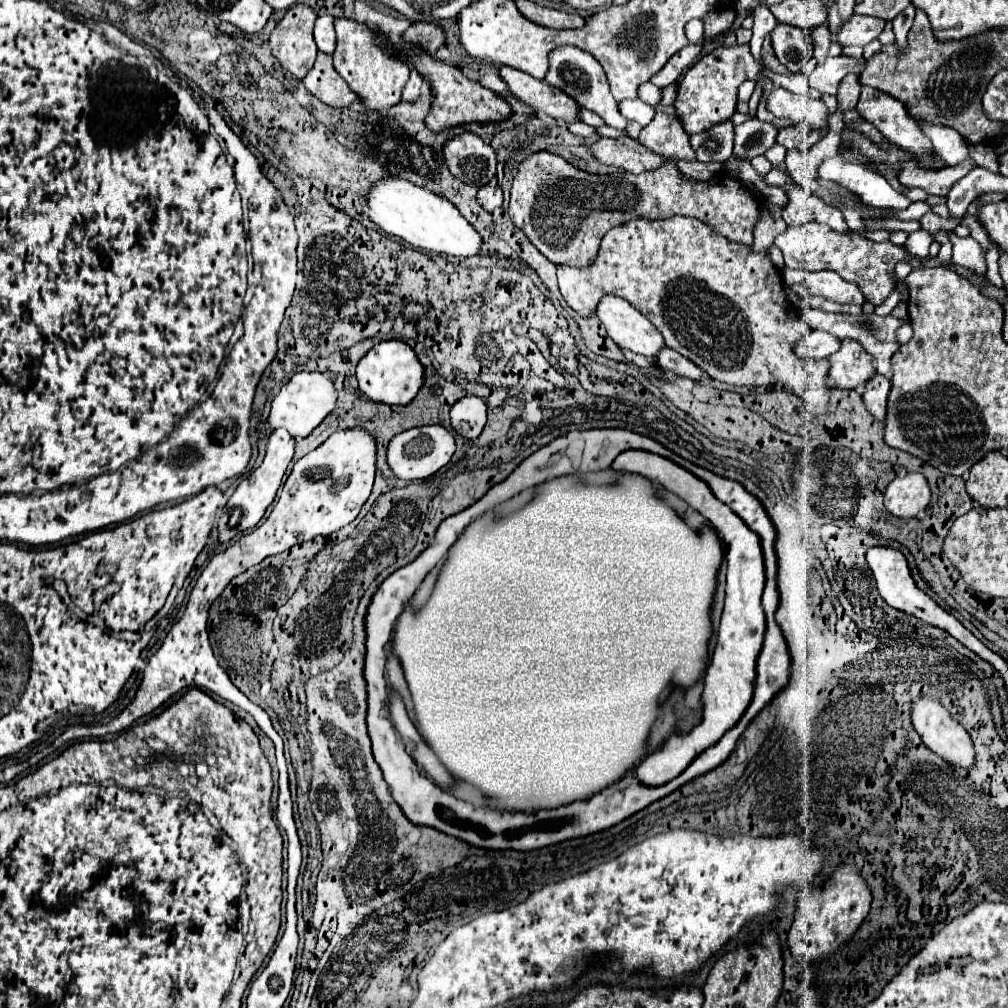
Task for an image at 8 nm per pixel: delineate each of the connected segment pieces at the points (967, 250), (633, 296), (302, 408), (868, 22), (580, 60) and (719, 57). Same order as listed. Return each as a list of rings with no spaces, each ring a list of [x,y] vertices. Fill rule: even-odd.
[[[948,233],[948,237],[954,245],[952,263],[974,269],[978,275],[986,275],[986,251],[980,247],[980,243],[972,237],[958,237],[956,233]]]
[[[670,217],[670,221],[630,221],[630,223],[624,223],[620,227],[614,227],[610,229],[604,237],[602,237],[602,243],[600,243],[600,249],[598,249],[598,255],[594,259],[594,263],[590,267],[584,267],[584,269],[578,269],[578,267],[566,267],[566,265],[560,265],[558,267],[558,285],[560,285],[560,293],[562,293],[562,299],[568,303],[570,309],[574,309],[580,317],[590,317],[592,313],[596,313],[596,307],[600,303],[602,297],[606,295],[616,295],[616,297],[622,297],[626,299],[634,309],[638,309],[642,315],[646,315],[654,327],[662,333],[666,345],[670,349],[674,349],[676,353],[684,355],[686,359],[690,359],[694,365],[698,365],[704,373],[708,373],[712,379],[718,379],[718,381],[724,381],[728,385],[736,385],[736,387],[776,387],[776,385],[784,385],[786,391],[798,395],[804,403],[804,409],[808,415],[812,417],[818,417],[818,415],[824,415],[828,413],[828,405],[830,405],[830,385],[826,381],[826,375],[828,375],[828,369],[830,369],[830,363],[826,359],[802,359],[794,353],[794,347],[796,347],[796,341],[804,339],[808,333],[810,333],[810,325],[800,317],[800,309],[790,309],[790,301],[786,297],[786,291],[782,289],[782,275],[780,275],[780,269],[770,261],[768,253],[766,251],[752,251],[750,247],[744,247],[740,243],[734,243],[734,241],[728,241],[726,237],[718,235],[714,229],[710,229],[708,225],[704,225],[702,221],[698,219],[688,219],[688,217]]]
[[[300,371],[274,397],[268,423],[272,425],[272,429],[280,429],[280,427],[288,429],[292,437],[308,437],[324,421],[324,417],[332,413],[336,405],[336,397],[338,395],[334,383],[324,373]]]
[[[852,15],[836,33],[836,43],[840,43],[842,47],[846,45],[858,45],[864,47],[870,41],[874,41],[882,29],[884,29],[886,21],[878,19],[878,17],[866,17],[866,15]]]
[[[568,45],[566,47],[558,47],[556,53],[552,53],[552,57],[550,57],[550,71],[548,71],[548,77],[544,81],[554,85],[554,87],[558,87],[558,89],[562,89],[580,107],[594,111],[598,117],[602,117],[602,121],[608,127],[614,127],[614,129],[620,129],[620,131],[626,129],[628,121],[620,115],[618,103],[610,95],[608,79],[604,77],[604,69],[600,69],[600,63],[590,53],[584,53],[582,49],[568,47]]]
[[[722,45],[722,47],[716,47],[714,51],[706,53],[704,57],[700,57],[686,71],[682,81],[678,83],[678,95],[674,101],[674,109],[676,109],[678,121],[682,123],[682,129],[688,135],[696,135],[696,133],[708,131],[712,125],[716,125],[720,121],[728,121],[736,111],[738,87],[746,79],[756,79],[758,75],[764,75],[766,79],[770,79],[774,83],[774,87],[784,87],[784,89],[794,91],[794,93],[806,95],[810,89],[808,77],[804,73],[778,75],[778,73],[772,73],[770,69],[766,69],[762,63],[758,63],[752,57],[750,45],[730,45],[730,47]]]

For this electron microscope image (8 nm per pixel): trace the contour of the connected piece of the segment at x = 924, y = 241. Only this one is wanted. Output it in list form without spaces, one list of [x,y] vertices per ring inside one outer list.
[[[916,231],[916,233],[910,233],[906,243],[904,243],[904,249],[910,253],[910,255],[918,255],[918,257],[928,257],[928,247],[932,243],[932,237],[928,231]]]

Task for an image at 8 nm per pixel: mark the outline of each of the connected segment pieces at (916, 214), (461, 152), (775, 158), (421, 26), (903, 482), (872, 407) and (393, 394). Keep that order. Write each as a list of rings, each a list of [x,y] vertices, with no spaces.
[[[912,203],[908,209],[892,211],[892,213],[898,215],[898,219],[920,219],[928,211],[930,211],[930,205],[926,205],[926,203]]]
[[[466,131],[444,145],[446,165],[454,177],[468,185],[484,187],[496,177],[496,153],[478,135]]]
[[[774,143],[770,147],[770,163],[776,167],[776,169],[784,169],[784,157],[786,157],[786,149],[778,143]]]
[[[428,21],[412,23],[408,31],[402,35],[402,39],[418,45],[420,49],[426,49],[430,55],[434,55],[446,43],[446,35],[442,27],[438,27],[436,23],[428,23]]]
[[[920,473],[898,475],[884,493],[886,509],[898,519],[920,517],[930,501],[928,481]]]
[[[874,375],[872,381],[868,381],[868,385],[866,385],[866,393],[864,393],[862,399],[866,403],[866,409],[872,413],[872,417],[876,421],[886,419],[888,389],[890,389],[890,379],[886,379],[882,375]]]
[[[382,341],[374,345],[358,363],[356,377],[360,383],[360,391],[376,401],[386,405],[408,405],[424,385],[424,367],[418,361],[414,349],[404,341]]]

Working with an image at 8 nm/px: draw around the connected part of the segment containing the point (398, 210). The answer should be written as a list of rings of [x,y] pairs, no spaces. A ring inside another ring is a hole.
[[[388,175],[376,181],[368,189],[364,211],[368,219],[376,223],[384,233],[400,237],[416,249],[420,247],[432,253],[446,253],[456,257],[468,257],[480,251],[480,243],[482,243],[480,235],[450,201],[442,197],[434,197],[434,193],[416,187],[406,179]]]

